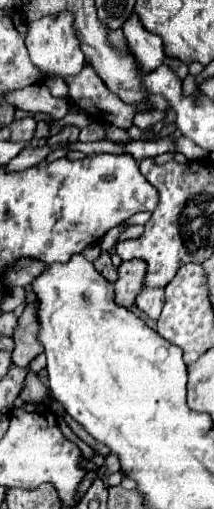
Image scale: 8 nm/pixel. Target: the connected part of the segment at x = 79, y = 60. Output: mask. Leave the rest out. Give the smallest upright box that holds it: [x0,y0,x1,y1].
[26,16,84,76]

